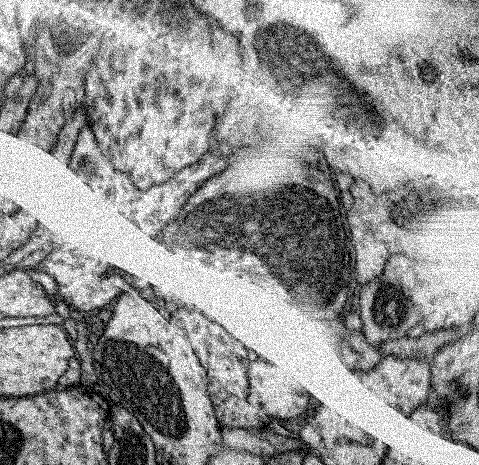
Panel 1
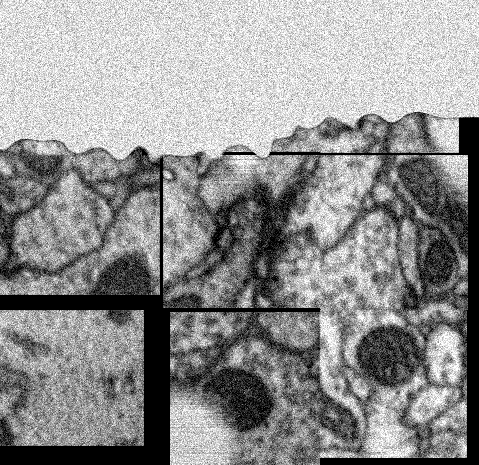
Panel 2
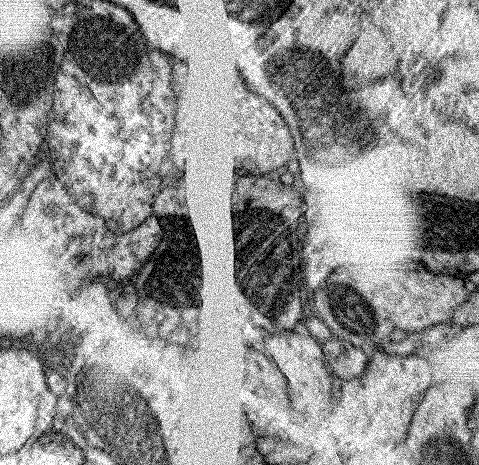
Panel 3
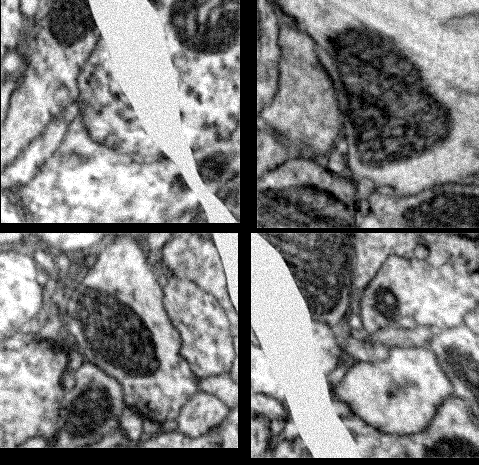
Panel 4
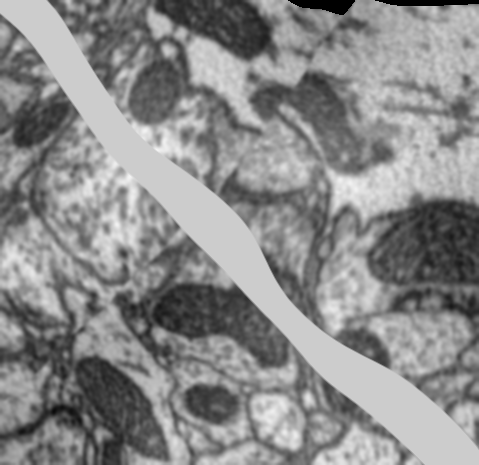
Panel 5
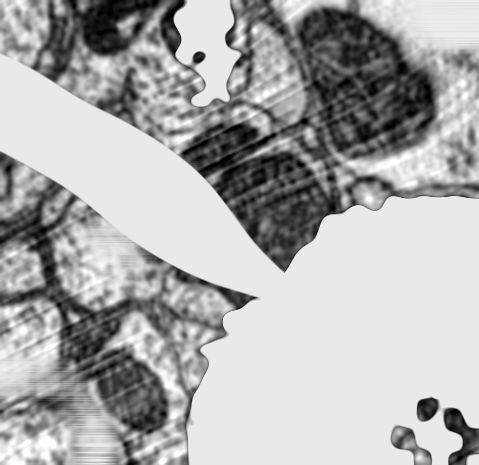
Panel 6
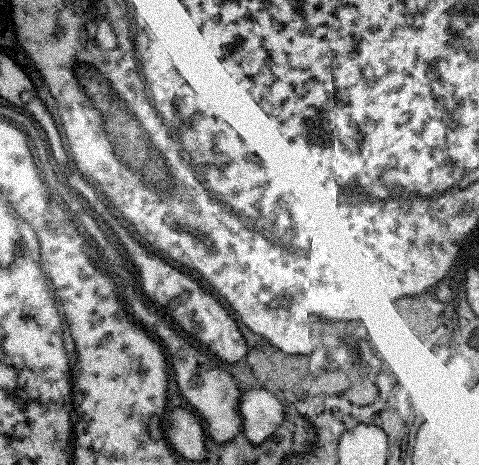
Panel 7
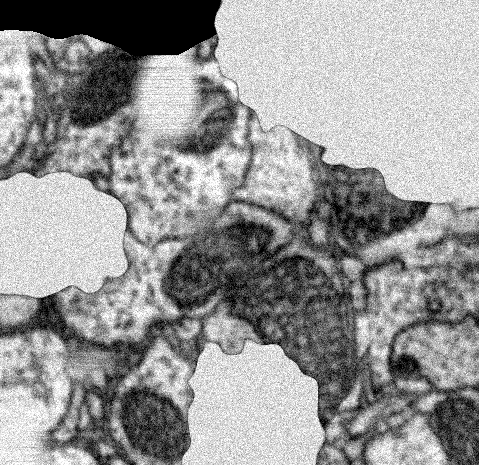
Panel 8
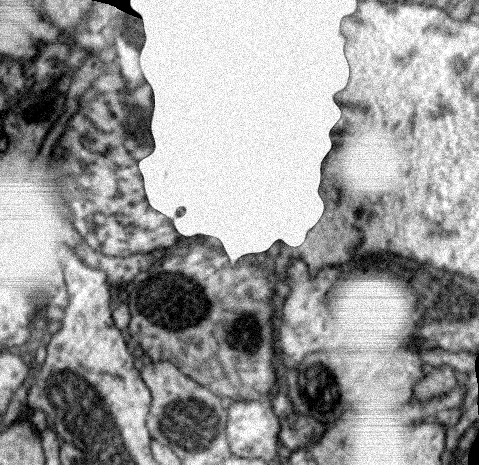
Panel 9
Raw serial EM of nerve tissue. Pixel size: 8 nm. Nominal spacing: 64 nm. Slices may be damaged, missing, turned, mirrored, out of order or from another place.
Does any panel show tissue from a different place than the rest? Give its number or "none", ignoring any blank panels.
7

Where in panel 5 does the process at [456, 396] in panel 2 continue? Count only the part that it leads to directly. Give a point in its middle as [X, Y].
[236, 463]

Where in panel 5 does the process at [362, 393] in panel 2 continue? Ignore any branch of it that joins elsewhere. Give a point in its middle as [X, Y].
[199, 441]

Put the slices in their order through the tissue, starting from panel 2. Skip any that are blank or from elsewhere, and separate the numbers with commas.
2, 9, 5, 3, 1, 4, 6, 8

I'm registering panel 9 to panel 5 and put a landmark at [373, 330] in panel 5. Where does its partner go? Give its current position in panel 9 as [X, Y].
[331, 366]

